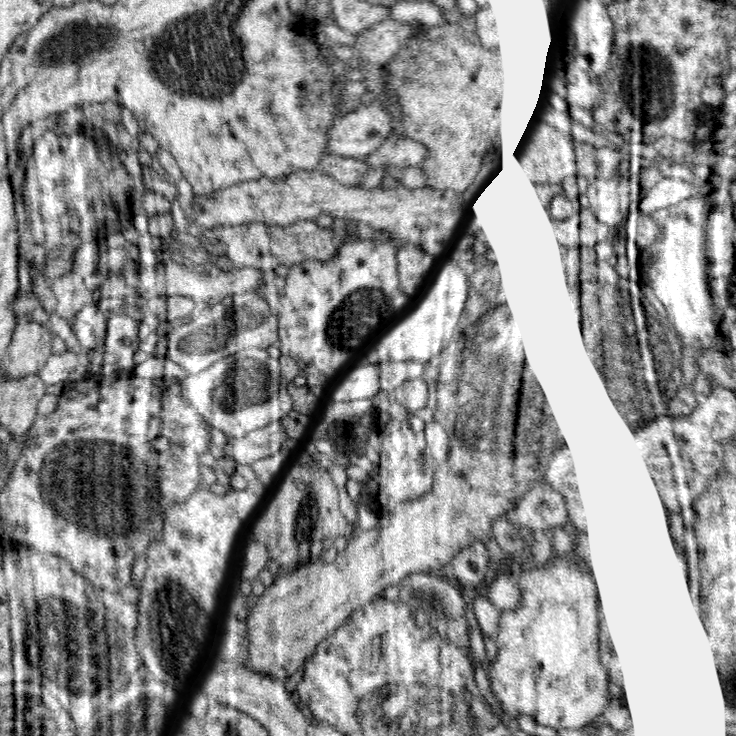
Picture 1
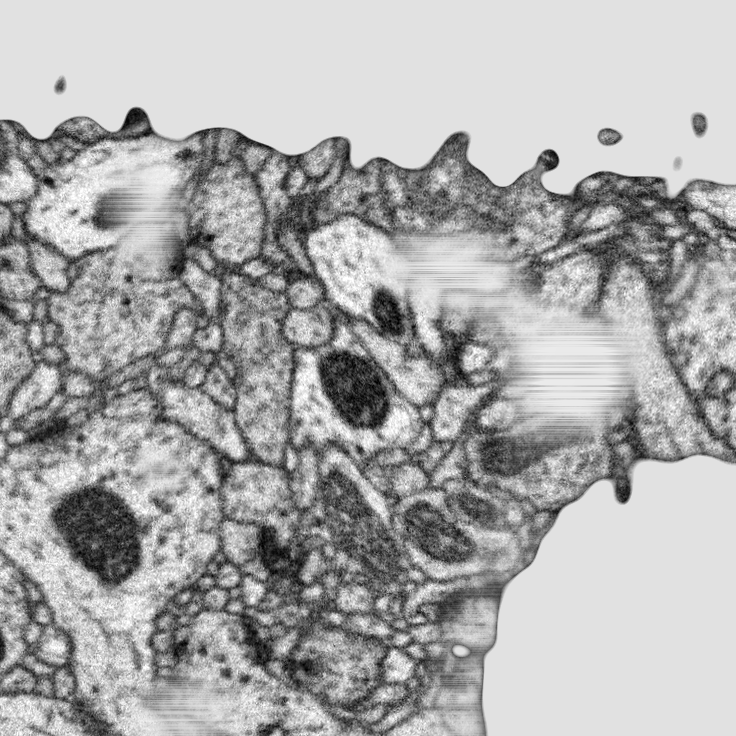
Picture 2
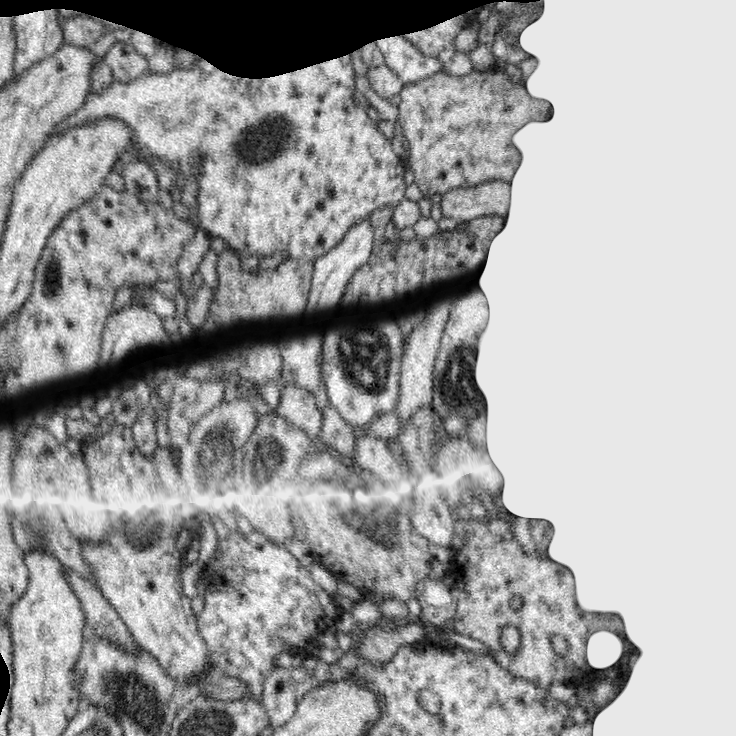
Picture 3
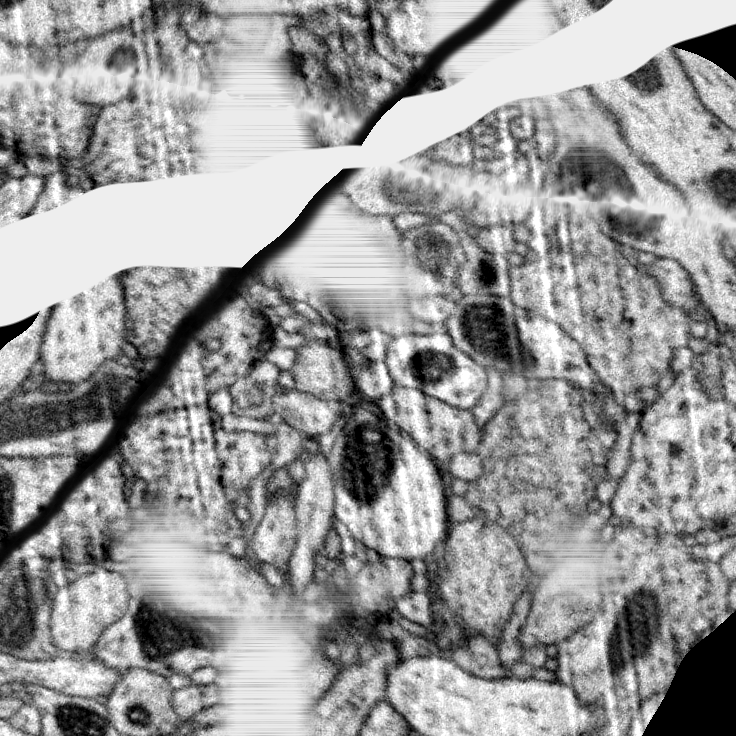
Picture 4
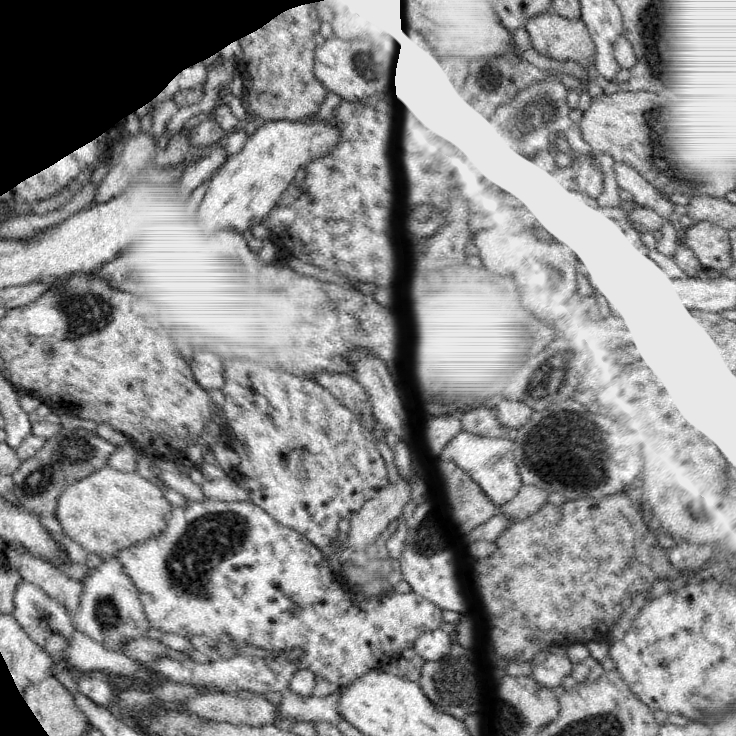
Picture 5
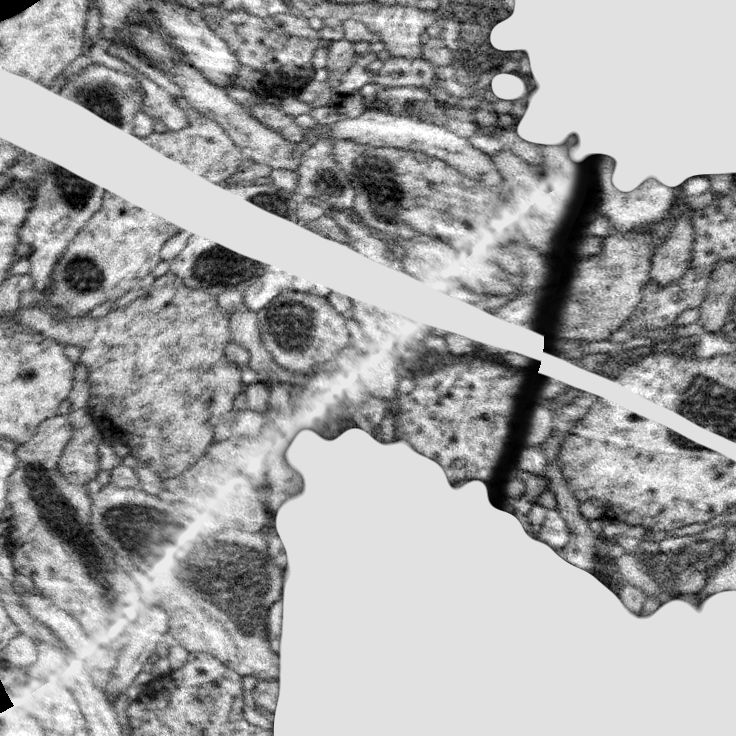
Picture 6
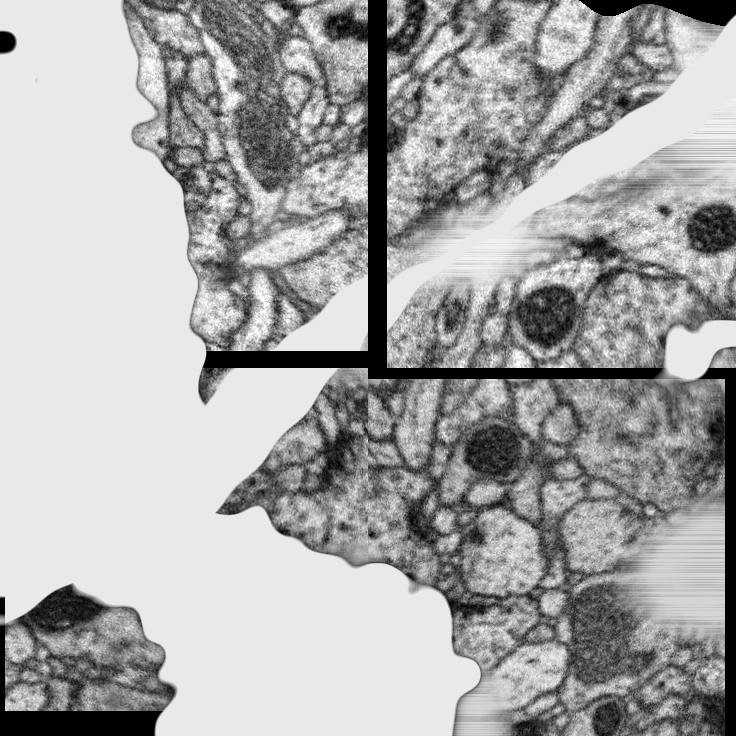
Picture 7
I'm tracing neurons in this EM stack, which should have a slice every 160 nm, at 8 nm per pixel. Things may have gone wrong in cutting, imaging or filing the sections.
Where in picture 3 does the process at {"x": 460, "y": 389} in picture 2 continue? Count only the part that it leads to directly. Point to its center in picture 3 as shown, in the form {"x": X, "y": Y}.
{"x": 371, "y": 456}

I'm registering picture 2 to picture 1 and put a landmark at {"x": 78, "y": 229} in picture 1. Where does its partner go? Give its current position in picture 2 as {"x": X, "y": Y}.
{"x": 267, "y": 693}

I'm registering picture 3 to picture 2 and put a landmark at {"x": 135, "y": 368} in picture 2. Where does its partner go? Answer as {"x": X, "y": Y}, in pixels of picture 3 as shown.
{"x": 412, "y": 163}

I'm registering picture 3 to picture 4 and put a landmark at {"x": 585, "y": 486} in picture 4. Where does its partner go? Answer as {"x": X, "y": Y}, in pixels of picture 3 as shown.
{"x": 399, "y": 238}

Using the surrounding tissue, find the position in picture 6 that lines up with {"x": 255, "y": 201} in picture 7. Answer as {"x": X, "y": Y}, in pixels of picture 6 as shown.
{"x": 505, "y": 106}

